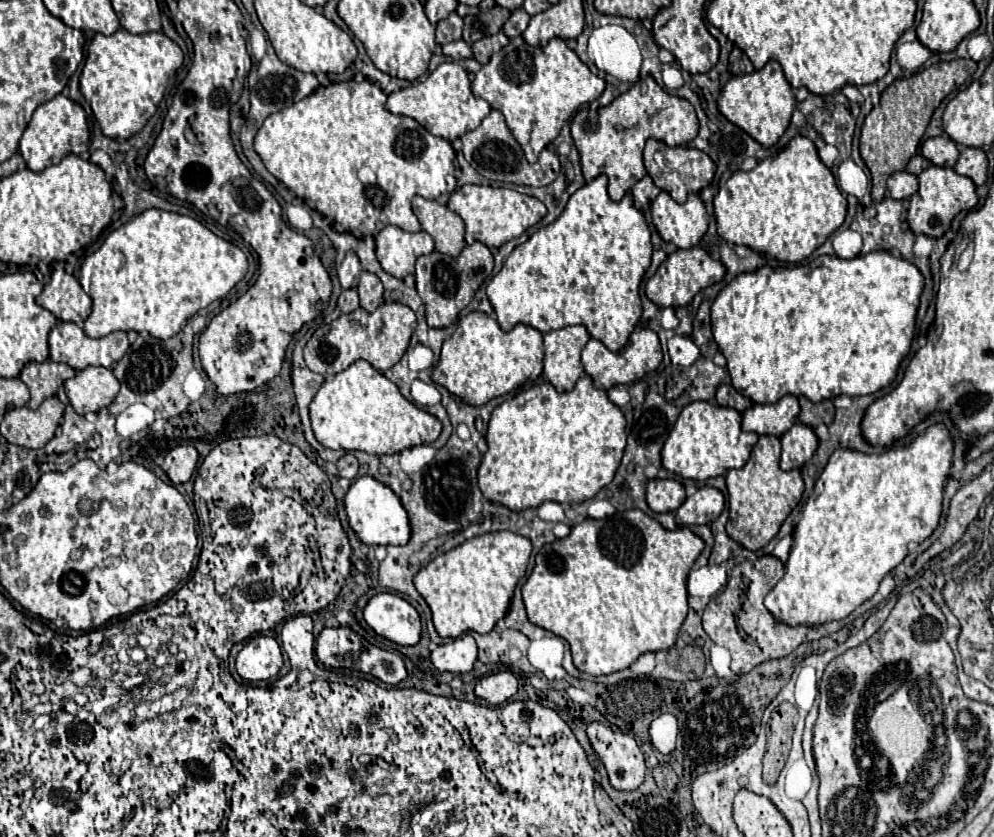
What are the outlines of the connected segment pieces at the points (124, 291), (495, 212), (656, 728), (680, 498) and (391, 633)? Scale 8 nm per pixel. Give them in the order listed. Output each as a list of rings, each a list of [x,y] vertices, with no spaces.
[[[147,209],[133,221],[107,235],[103,245],[86,256],[80,266],[79,282],[93,299],[93,311],[85,319],[89,337],[105,337],[113,331],[147,331],[157,339],[169,339],[181,331],[181,325],[199,309],[229,293],[247,273],[247,257],[233,243],[217,237],[193,217],[173,211]]]
[[[463,185],[459,187],[447,205],[451,211],[461,215],[467,227],[465,241],[471,245],[473,241],[485,243],[489,249],[501,247],[503,243],[519,237],[523,231],[527,231],[531,225],[539,223],[547,209],[545,205],[529,195],[523,195],[519,191],[507,189],[507,187],[483,187],[483,185]]]
[[[663,713],[657,719],[653,719],[649,727],[651,745],[661,753],[671,753],[675,749],[677,739],[677,719],[671,713]]]
[[[651,479],[647,483],[647,503],[655,513],[675,511],[685,501],[685,487],[675,479]]]
[[[395,593],[373,595],[365,607],[365,621],[375,633],[397,645],[417,645],[421,639],[417,609]]]

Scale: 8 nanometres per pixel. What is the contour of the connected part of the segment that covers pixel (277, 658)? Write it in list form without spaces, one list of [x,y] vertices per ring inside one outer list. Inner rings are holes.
[[[257,635],[237,655],[237,673],[247,681],[275,677],[283,667],[279,643],[269,635]]]

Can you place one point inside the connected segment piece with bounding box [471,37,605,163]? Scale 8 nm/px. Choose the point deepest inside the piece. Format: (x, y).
(537, 89)

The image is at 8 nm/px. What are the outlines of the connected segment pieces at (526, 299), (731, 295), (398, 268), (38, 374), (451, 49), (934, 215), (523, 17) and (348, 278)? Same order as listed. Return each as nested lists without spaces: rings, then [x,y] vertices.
[[[599,175],[597,179],[589,181],[585,187],[577,189],[567,205],[565,205],[565,211],[559,215],[559,219],[555,219],[551,225],[547,227],[541,227],[539,231],[535,231],[527,243],[519,245],[513,249],[513,253],[507,257],[507,261],[503,263],[503,269],[489,281],[487,285],[487,297],[497,313],[497,321],[499,321],[499,327],[503,331],[511,331],[517,323],[525,323],[525,325],[531,325],[535,329],[539,329],[541,333],[547,333],[547,331],[553,331],[553,329],[561,329],[561,327],[567,327],[567,325],[585,325],[589,335],[599,339],[609,351],[619,351],[625,347],[631,331],[635,329],[639,317],[641,317],[641,297],[639,297],[639,285],[641,285],[641,279],[645,275],[645,269],[651,265],[651,253],[653,253],[653,247],[651,247],[651,231],[647,227],[647,221],[643,217],[643,213],[633,205],[633,195],[627,193],[621,201],[613,201],[609,195],[607,195],[607,175]]]
[[[871,251],[867,255],[859,255],[853,259],[839,259],[835,255],[821,255],[805,265],[789,265],[789,267],[759,267],[753,273],[741,273],[731,283],[727,283],[719,295],[715,297],[711,305],[711,329],[713,337],[721,349],[721,353],[727,359],[727,371],[731,375],[733,387],[749,397],[753,403],[777,403],[785,395],[805,395],[813,403],[819,403],[823,399],[831,399],[837,395],[869,395],[877,393],[879,389],[893,383],[897,369],[903,361],[903,357],[909,353],[913,335],[915,335],[915,315],[919,307],[919,297],[923,291],[923,275],[921,271],[907,259],[895,257],[891,251]]]
[[[395,225],[383,227],[375,237],[375,243],[381,267],[397,279],[411,275],[415,271],[417,257],[433,251],[433,237],[427,231],[407,233]]]
[[[43,361],[43,363],[27,363],[21,371],[21,381],[29,387],[31,399],[29,407],[37,409],[47,397],[53,397],[65,379],[75,376],[75,369],[65,363]]]
[[[463,39],[443,45],[443,53],[445,53],[447,57],[451,57],[453,61],[459,61],[459,59],[465,59],[465,57],[471,57],[471,55],[473,55],[471,45],[467,45]]]
[[[931,165],[919,175],[919,191],[909,199],[907,223],[915,233],[941,237],[951,227],[951,221],[955,219],[957,213],[969,211],[975,205],[977,205],[975,183],[969,177],[955,173],[955,169],[951,167]]]
[[[523,7],[515,9],[515,11],[511,13],[511,17],[507,19],[507,23],[503,25],[505,35],[507,35],[507,37],[517,37],[517,35],[521,35],[521,33],[527,29],[529,19],[531,19],[531,17],[527,15],[527,11],[525,11]]]
[[[349,251],[341,263],[341,267],[337,269],[339,273],[339,281],[341,281],[341,287],[343,289],[351,289],[351,287],[357,287],[357,281],[359,281],[359,275],[361,275],[361,263],[359,263],[359,257]]]

